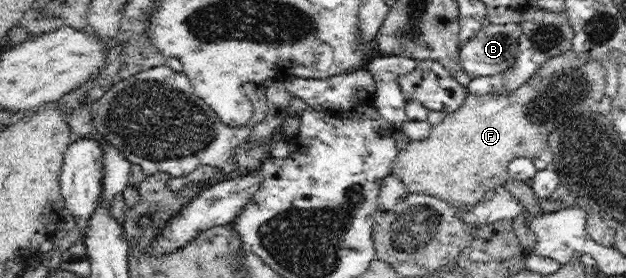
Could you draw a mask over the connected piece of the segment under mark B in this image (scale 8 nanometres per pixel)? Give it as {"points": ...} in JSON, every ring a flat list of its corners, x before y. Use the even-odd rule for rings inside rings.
{"points":[[487,23,460,47,460,67,470,76,498,75,512,67,521,38,520,23]]}

